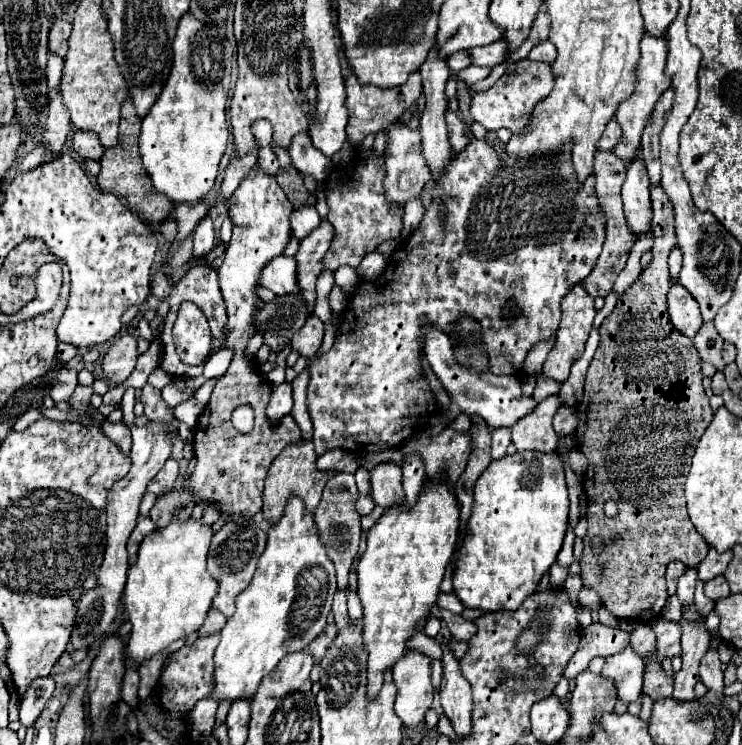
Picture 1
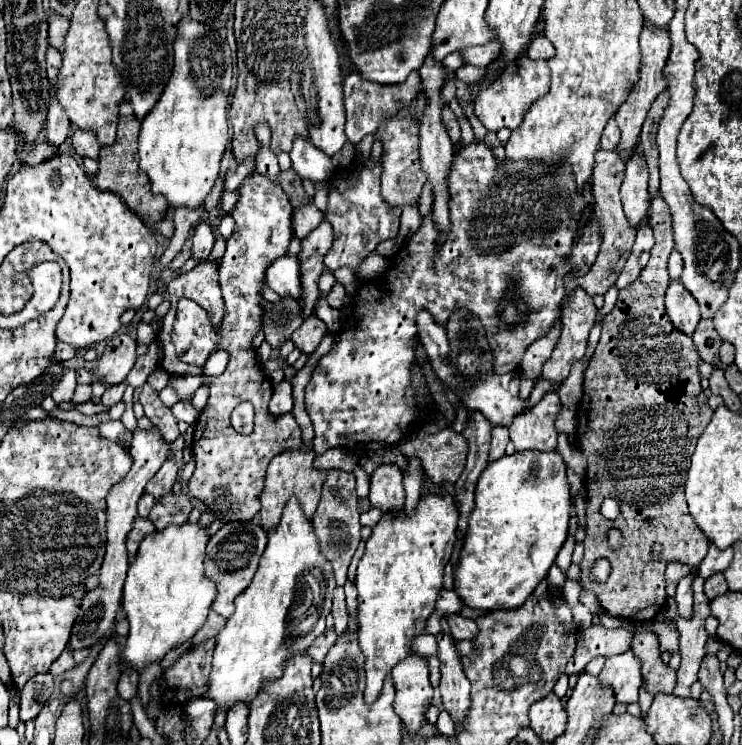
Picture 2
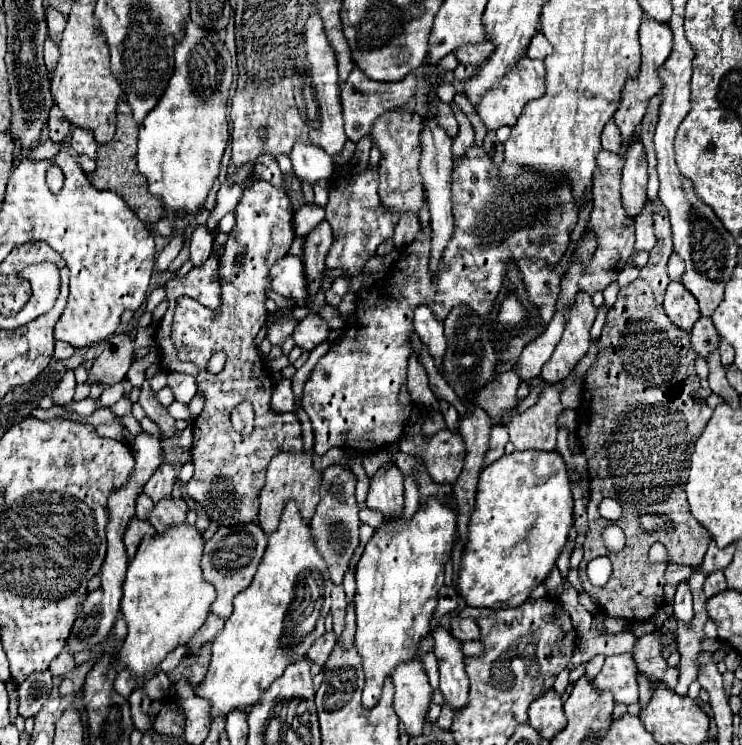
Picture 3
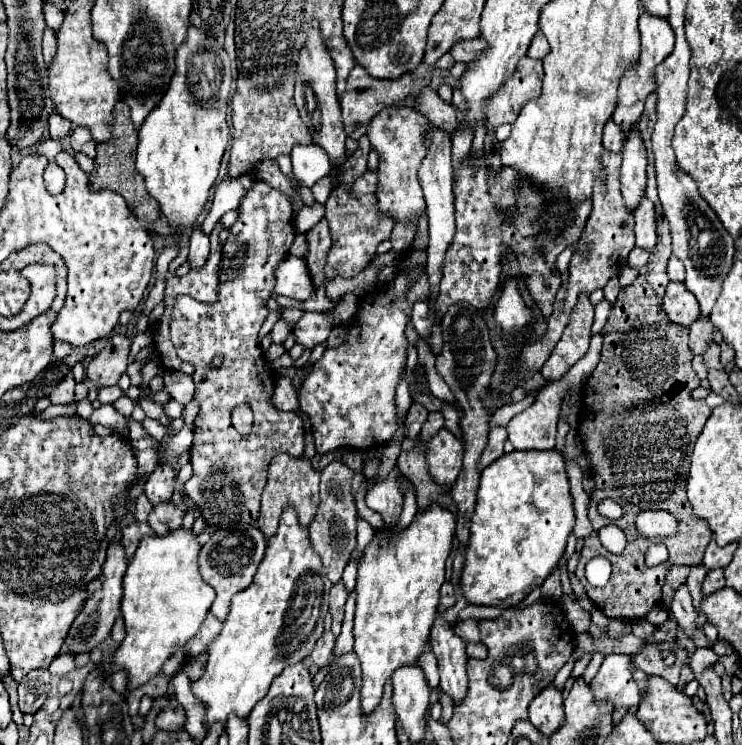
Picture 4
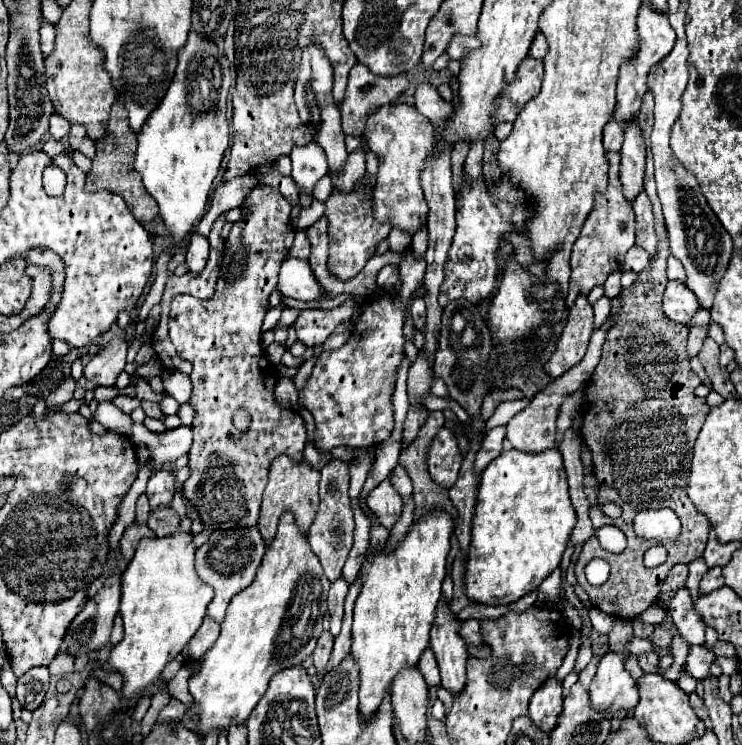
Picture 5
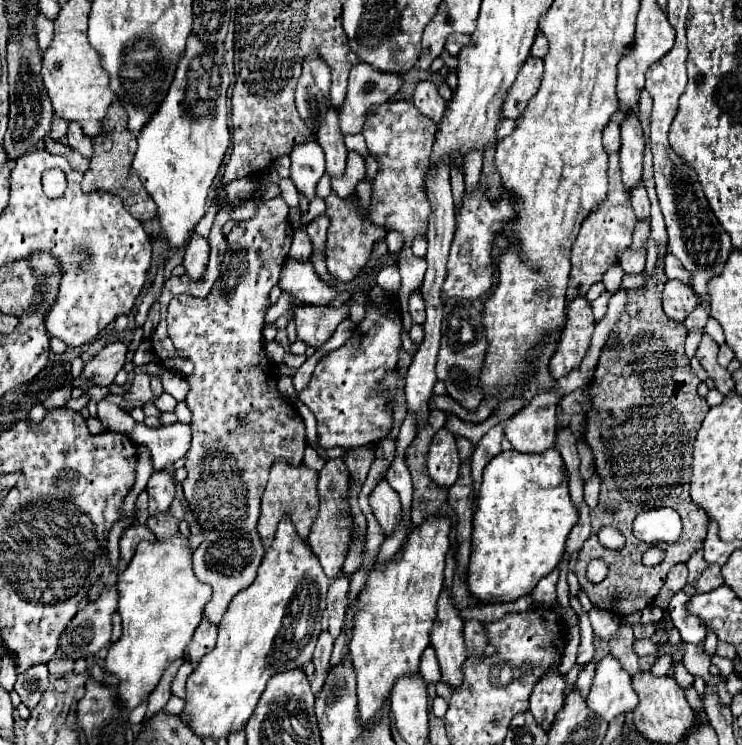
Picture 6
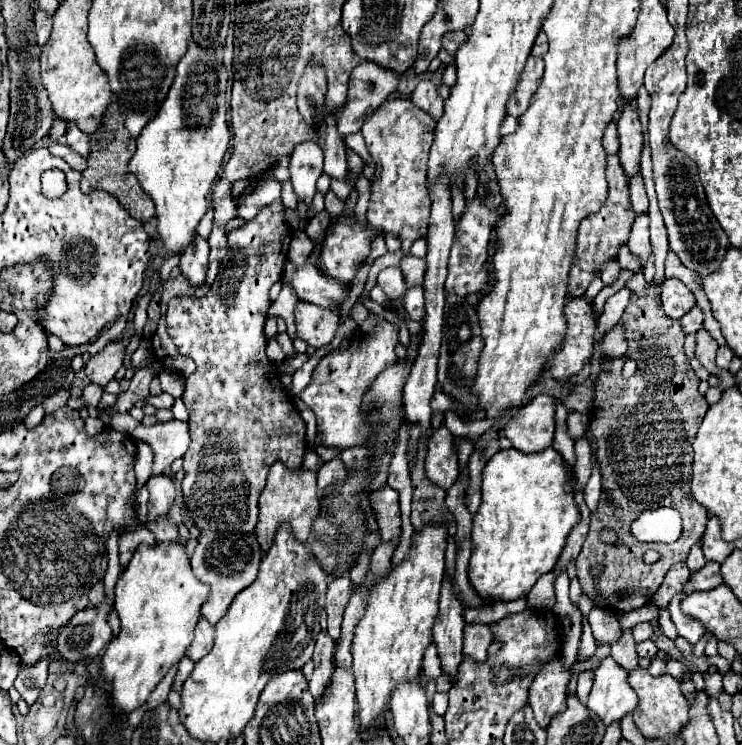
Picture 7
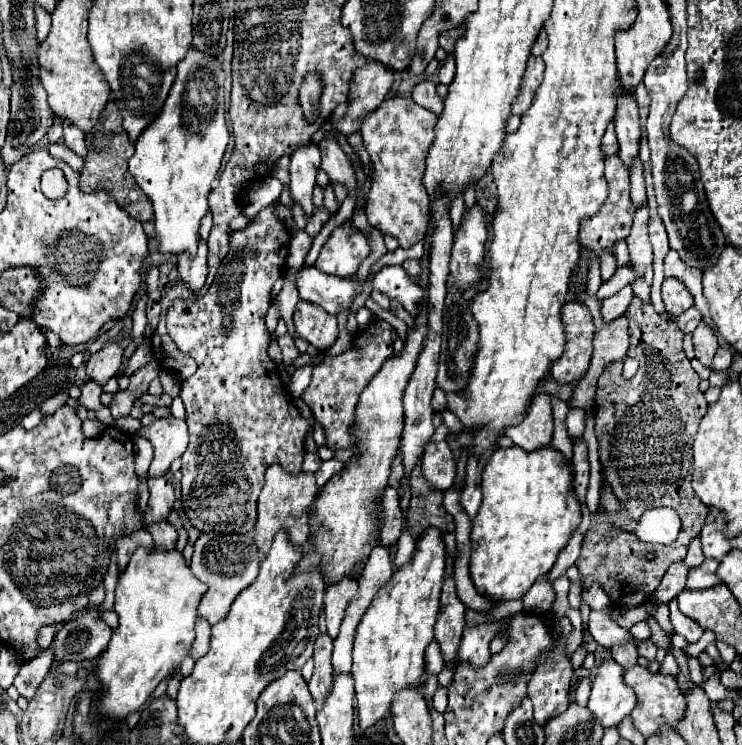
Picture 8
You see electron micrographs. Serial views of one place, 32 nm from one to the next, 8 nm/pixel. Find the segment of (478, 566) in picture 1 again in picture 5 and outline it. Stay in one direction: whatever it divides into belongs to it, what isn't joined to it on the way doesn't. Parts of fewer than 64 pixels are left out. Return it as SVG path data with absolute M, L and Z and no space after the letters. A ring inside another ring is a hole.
M558 448L544 452L502 452L482 472L476 512L472 518L472 542L464 574L466 594L480 604L510 604L534 592L538 584L560 564L572 528L576 510L568 496L568 480Z

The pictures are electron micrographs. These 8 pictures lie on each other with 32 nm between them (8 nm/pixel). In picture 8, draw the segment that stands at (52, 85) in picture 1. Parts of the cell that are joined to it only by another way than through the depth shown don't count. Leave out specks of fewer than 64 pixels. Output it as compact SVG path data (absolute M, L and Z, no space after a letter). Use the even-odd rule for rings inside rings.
M42 6L35 7L36 30L38 30L38 40L42 42L48 36L50 30L50 12L44 10Z

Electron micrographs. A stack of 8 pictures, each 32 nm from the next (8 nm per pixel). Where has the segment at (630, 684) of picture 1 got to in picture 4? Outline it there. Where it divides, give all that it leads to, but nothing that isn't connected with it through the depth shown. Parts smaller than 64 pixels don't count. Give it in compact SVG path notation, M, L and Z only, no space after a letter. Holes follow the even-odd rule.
M608 654L590 682L596 704L612 704L614 708L630 708L640 702L638 686L630 672L628 654Z

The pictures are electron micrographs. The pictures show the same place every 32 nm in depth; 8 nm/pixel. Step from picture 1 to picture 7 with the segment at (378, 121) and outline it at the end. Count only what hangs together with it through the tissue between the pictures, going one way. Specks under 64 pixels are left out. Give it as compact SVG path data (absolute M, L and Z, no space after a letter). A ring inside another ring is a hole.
M362 62L356 66L350 78L346 110L338 118L338 132L344 136L360 132L360 122L394 92L396 84L398 78L392 70L384 70L374 62Z

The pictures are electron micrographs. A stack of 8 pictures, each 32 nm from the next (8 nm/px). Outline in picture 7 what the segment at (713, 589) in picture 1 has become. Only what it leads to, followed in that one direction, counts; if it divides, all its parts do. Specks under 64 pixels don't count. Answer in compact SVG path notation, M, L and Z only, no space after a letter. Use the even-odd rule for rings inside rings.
M706 562L704 568L692 572L692 576L688 578L684 590L686 590L686 592L694 592L694 590L712 590L712 588L720 586L722 580L720 580L718 570L720 570L720 564L716 564L716 562Z

